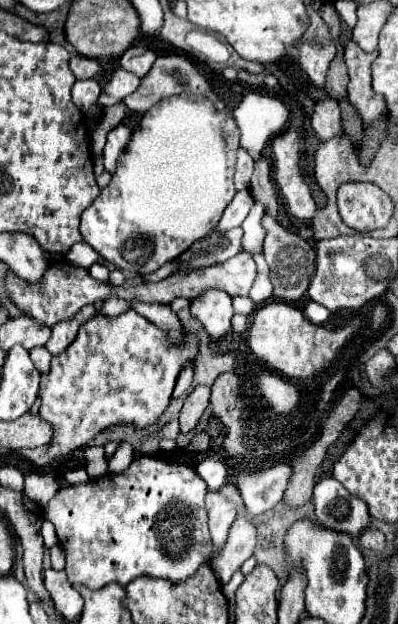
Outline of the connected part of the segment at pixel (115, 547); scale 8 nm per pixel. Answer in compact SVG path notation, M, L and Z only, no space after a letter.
M137 457L127 471L119 473L119 475L103 475L99 479L93 479L89 481L87 485L81 485L81 487L63 487L57 491L57 495L49 501L49 505L43 509L43 517L49 519L53 525L55 525L55 531L57 531L57 537L59 537L59 547L65 551L65 571L67 571L67 577L69 581L75 585L75 583L81 583L89 589L101 589L105 587L107 583L111 581L117 581L119 585L127 585L131 583L133 579L137 577L155 577L155 579L165 579L169 583L185 583L187 579L195 577L195 573L199 571L201 565L209 563L211 557L213 557L213 541L209 537L209 529L207 529L207 513L205 513L205 505L203 505L203 499L205 499L205 493L207 493L207 485L205 481L187 465L179 465L179 463L169 463L169 461L163 461L159 457Z

